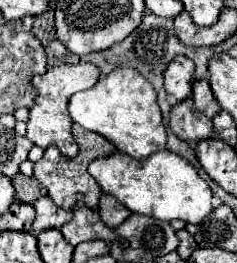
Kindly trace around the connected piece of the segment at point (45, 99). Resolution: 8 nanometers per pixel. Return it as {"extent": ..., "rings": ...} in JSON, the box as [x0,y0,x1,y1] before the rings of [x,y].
{"extent":[27,63,99,157],"rings":[[[77,63],[77,65],[53,65],[45,71],[45,75],[35,75],[31,79],[33,87],[37,89],[37,99],[35,105],[29,111],[29,121],[27,121],[27,137],[39,145],[41,149],[47,149],[49,145],[57,145],[59,151],[65,157],[75,157],[77,155],[77,143],[73,141],[71,135],[71,117],[67,111],[67,101],[73,93],[81,89],[89,89],[97,83],[99,79],[99,67],[93,67],[89,63]]]}

